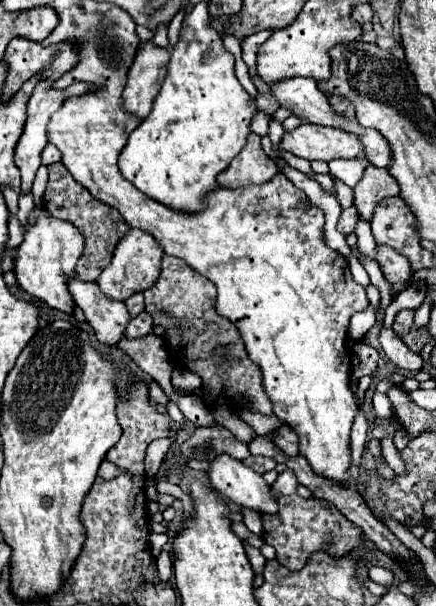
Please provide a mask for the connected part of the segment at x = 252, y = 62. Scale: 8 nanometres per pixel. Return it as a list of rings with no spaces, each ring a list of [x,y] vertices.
[[[263,30],[263,32],[257,32],[257,34],[251,34],[247,38],[243,38],[241,42],[241,48],[243,48],[243,60],[249,68],[249,74],[251,74],[251,80],[255,84],[257,90],[269,90],[267,84],[257,76],[257,52],[259,52],[259,46],[273,34],[273,30]]]

